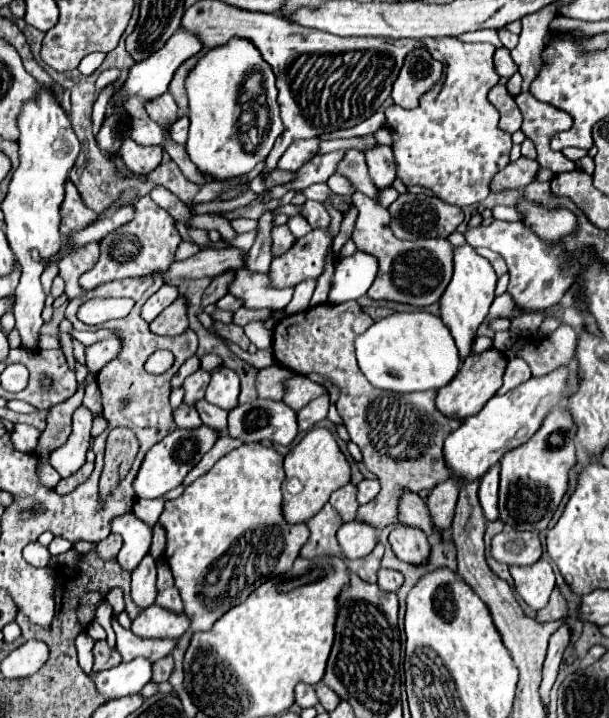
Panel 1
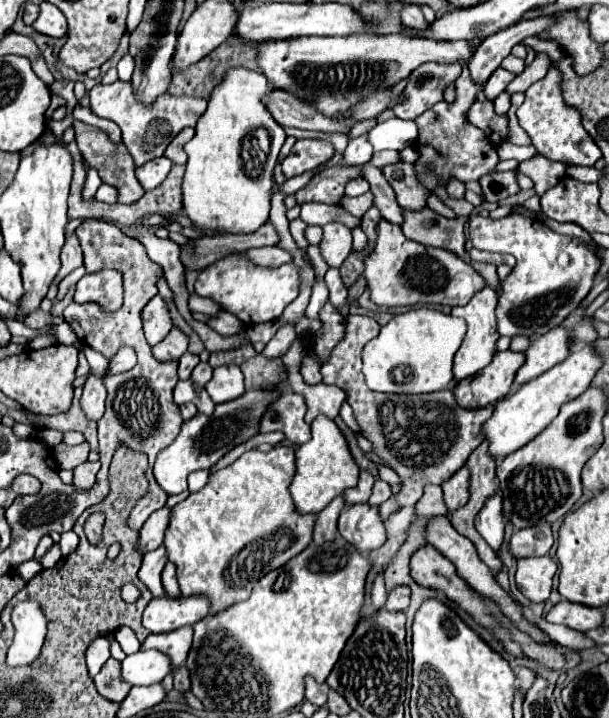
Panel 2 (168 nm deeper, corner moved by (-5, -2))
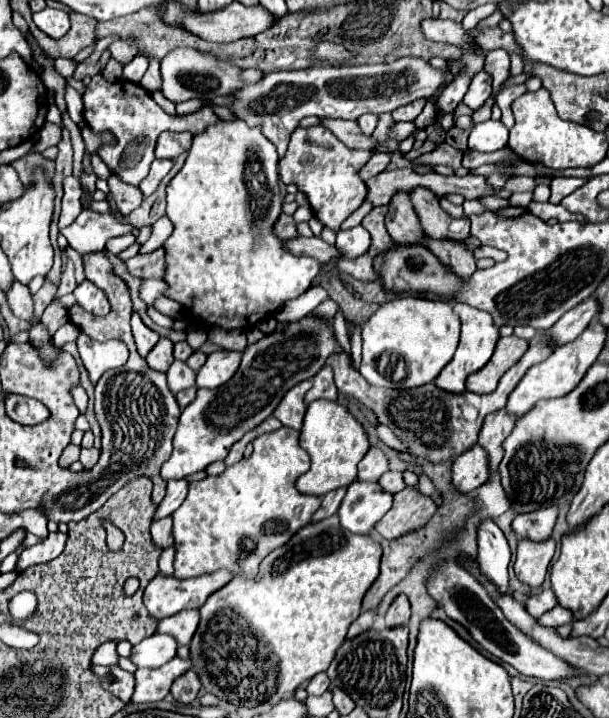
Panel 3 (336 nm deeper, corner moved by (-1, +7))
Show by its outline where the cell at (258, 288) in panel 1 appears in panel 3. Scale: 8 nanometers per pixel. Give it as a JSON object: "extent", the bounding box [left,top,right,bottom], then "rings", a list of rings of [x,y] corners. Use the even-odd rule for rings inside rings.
{"extent":[163,120,321,330],"rings":[[[243,120],[209,126],[193,138],[193,146],[185,166],[167,186],[167,218],[173,222],[173,234],[163,242],[165,248],[165,284],[167,298],[179,302],[183,312],[203,328],[225,330],[254,327],[257,322],[275,314],[287,300],[301,296],[311,288],[321,264],[309,256],[295,256],[281,238],[273,234],[273,226],[281,216],[283,196],[277,182],[277,150],[263,136],[261,128],[249,128]],[[253,192],[269,196],[269,208],[261,220],[253,220]]]}

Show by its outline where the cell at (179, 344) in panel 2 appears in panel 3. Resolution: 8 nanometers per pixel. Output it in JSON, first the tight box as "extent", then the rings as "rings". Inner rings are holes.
{"extent":[145,338,173,372],"rings":[[[161,338],[155,348],[149,352],[149,356],[145,358],[147,366],[157,370],[157,372],[167,372],[169,366],[173,364],[173,342],[167,338]]]}

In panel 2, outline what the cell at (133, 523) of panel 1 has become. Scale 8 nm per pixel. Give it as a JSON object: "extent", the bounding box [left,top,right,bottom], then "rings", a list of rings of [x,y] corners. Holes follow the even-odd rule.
{"extent":[137,507,171,555],"rings":[[[163,507],[163,509],[155,511],[153,515],[149,515],[145,525],[139,529],[137,553],[145,555],[163,543],[163,533],[165,533],[165,527],[169,523],[169,513],[171,513],[171,509]]]}

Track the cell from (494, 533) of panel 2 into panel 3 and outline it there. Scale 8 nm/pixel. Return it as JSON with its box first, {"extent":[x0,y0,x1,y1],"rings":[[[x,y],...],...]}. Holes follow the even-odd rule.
{"extent":[477,520,511,594],"rings":[[[485,520],[479,526],[479,556],[477,556],[477,566],[481,574],[495,584],[497,592],[511,594],[509,588],[509,576],[507,576],[507,566],[509,566],[509,544],[499,530],[499,526],[493,520]]]}

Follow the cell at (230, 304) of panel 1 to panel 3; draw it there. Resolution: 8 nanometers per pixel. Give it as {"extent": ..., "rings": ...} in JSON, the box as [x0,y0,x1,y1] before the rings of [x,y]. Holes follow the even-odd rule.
{"extent":[139,278,167,304],"rings":[[[143,278],[141,280],[141,286],[139,286],[139,298],[145,302],[145,304],[151,304],[155,302],[155,298],[163,296],[163,290],[167,288],[167,284],[163,280],[157,280],[157,278]]]}

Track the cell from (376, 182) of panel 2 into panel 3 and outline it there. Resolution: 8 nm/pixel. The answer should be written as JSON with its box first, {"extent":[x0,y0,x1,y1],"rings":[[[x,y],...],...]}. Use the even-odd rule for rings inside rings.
{"extent":[385,192,425,246],"rings":[[[399,192],[391,200],[389,214],[385,218],[385,228],[397,246],[409,246],[409,244],[425,246],[425,240],[421,240],[421,236],[425,236],[425,232],[417,220],[415,208],[405,192]]]}

